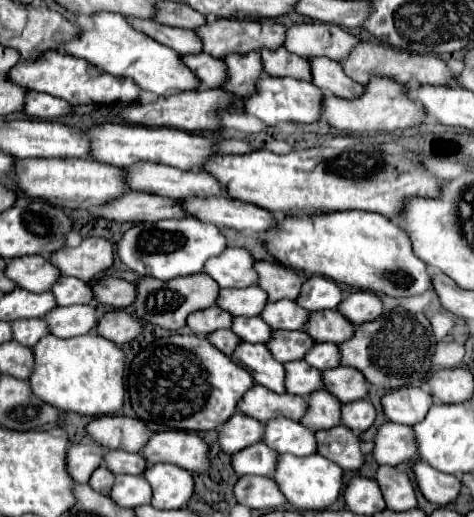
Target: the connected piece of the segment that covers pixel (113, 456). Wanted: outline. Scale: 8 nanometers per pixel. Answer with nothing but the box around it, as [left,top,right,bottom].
[105,451,147,475]

